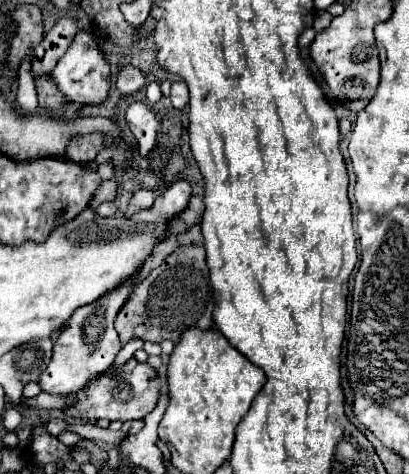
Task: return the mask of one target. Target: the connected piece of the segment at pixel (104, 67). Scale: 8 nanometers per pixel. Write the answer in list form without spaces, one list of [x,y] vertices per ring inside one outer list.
[[[87,26],[79,30],[69,46],[69,50],[63,54],[63,58],[57,62],[53,68],[53,78],[57,80],[57,88],[69,98],[69,102],[79,102],[79,104],[101,104],[107,98],[109,86],[111,86],[111,66],[101,52],[99,38],[95,34],[93,26]]]

